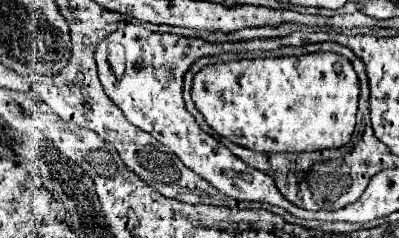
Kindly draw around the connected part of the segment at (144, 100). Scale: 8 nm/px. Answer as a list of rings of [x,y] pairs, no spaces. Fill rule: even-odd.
[[[125,24],[121,28],[117,28],[113,34],[109,34],[103,42],[99,42],[99,46],[95,50],[95,62],[97,62],[99,80],[105,88],[105,94],[121,108],[125,118],[131,124],[135,124],[137,128],[149,132],[161,144],[169,146],[189,170],[199,174],[203,180],[213,184],[223,194],[227,194],[235,200],[245,200],[245,202],[275,204],[275,206],[285,208],[287,212],[291,212],[297,218],[311,218],[311,220],[325,220],[325,222],[337,222],[337,220],[359,222],[359,212],[367,212],[367,216],[371,216],[371,212],[383,212],[383,208],[349,208],[349,206],[335,210],[335,212],[303,210],[303,208],[291,204],[287,198],[283,198],[283,194],[279,192],[279,188],[275,186],[275,180],[271,176],[247,166],[243,160],[233,156],[223,144],[219,144],[211,134],[203,132],[197,126],[195,118],[185,110],[185,102],[181,98],[183,76],[199,56],[215,54],[221,50],[231,50],[231,44],[213,46],[201,38],[159,34],[159,32],[151,32],[143,26]],[[109,42],[121,42],[125,46],[127,62],[125,62],[125,72],[121,76],[115,74],[115,70],[111,68],[111,64],[107,60]]]

